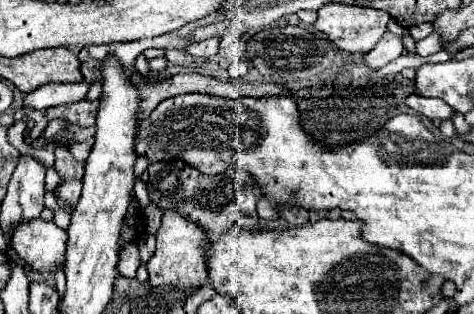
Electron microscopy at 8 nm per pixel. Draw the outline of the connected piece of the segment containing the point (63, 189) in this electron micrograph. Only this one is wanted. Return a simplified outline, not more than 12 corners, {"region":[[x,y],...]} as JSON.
{"region":[[64,180],[56,192],[62,204],[76,208],[82,182]]}

